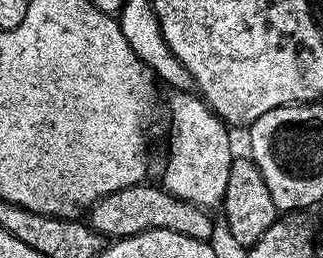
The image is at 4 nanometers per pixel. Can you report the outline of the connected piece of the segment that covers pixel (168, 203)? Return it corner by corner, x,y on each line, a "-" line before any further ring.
150,184
124,187
100,199
96,204
90,206
88,223
101,237
107,239
131,237
153,229
176,231
176,235
188,235
188,239
200,239
201,241
210,241
213,238
214,221
210,218
213,216
207,210
172,195
167,189
163,189
161,184

